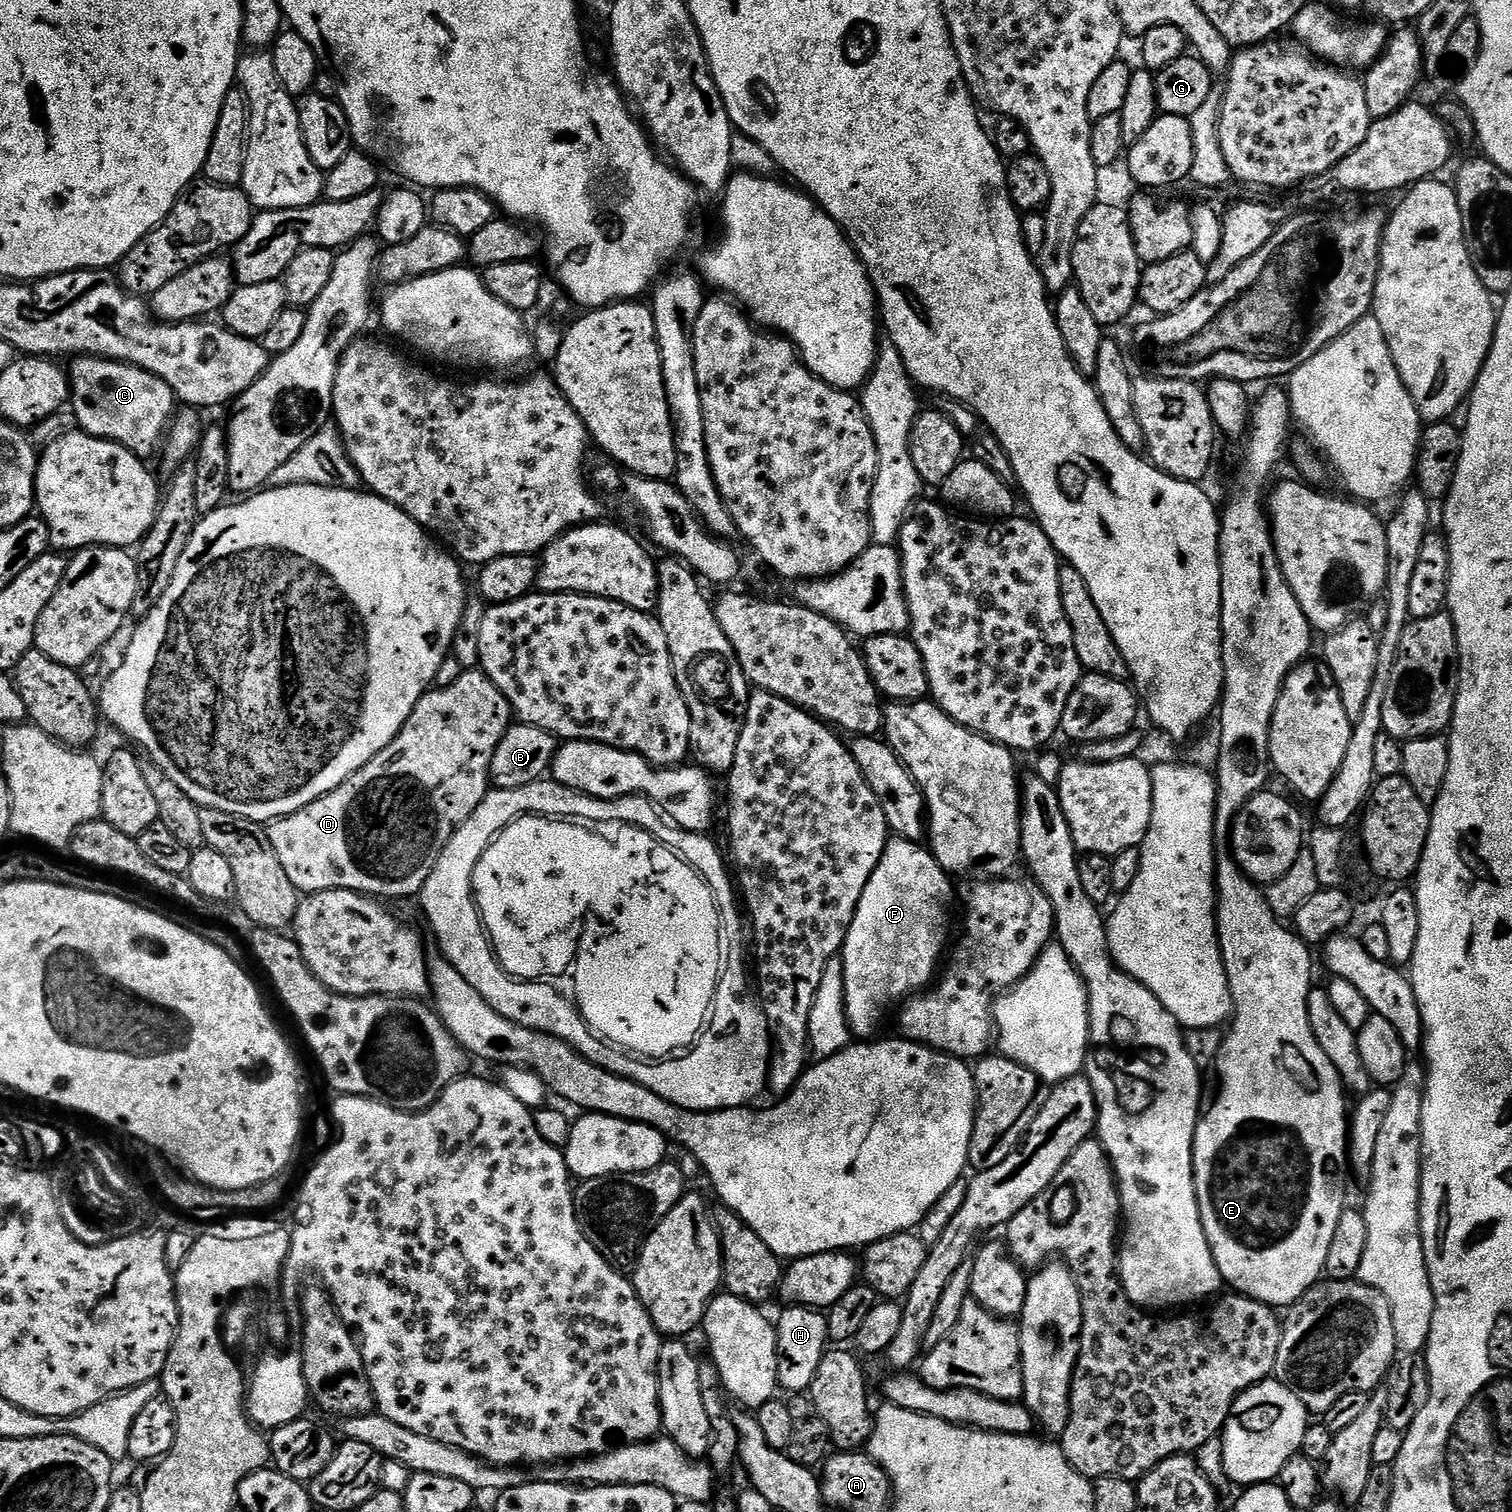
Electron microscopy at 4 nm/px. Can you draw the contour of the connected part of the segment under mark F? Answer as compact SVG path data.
M899 838L889 839L874 874L870 874L870 882L866 882L866 890L862 890L854 922L850 922L850 930L846 934L842 949L844 1008L848 1028L853 1037L875 1037L879 1033L876 1031L883 1026L884 1019L892 1007L895 1009L905 998L911 997L919 990L927 989L933 983L937 975L936 963L939 962L940 955L944 952L944 943L948 940L951 882L953 883L949 873L944 872L942 866L938 866L931 851L923 843Z

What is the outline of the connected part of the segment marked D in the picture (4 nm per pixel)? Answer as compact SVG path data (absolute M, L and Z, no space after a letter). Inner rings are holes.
M479 670L464 671L458 682L454 682L454 686L433 687L425 692L423 698L414 706L410 718L404 723L400 733L394 738L394 742L386 746L386 750L382 750L373 760L366 762L366 766L359 768L333 792L327 792L322 798L310 802L294 814L267 821L266 831L270 838L270 846L274 846L274 854L278 854L278 862L282 862L282 870L286 870L286 878L290 878L290 882L294 882L294 886L302 894L345 888L351 892L362 892L365 896L373 898L389 896L390 899L396 900L399 896L419 897L426 878L430 878L442 850L446 850L452 835L468 821L470 814L474 814L474 810L478 810L480 803L487 798L492 779L492 759L498 742L502 742L506 730L512 723L514 723L514 713L510 702L506 702L502 690L498 690L498 686L494 686L494 682L490 682L490 678Z

